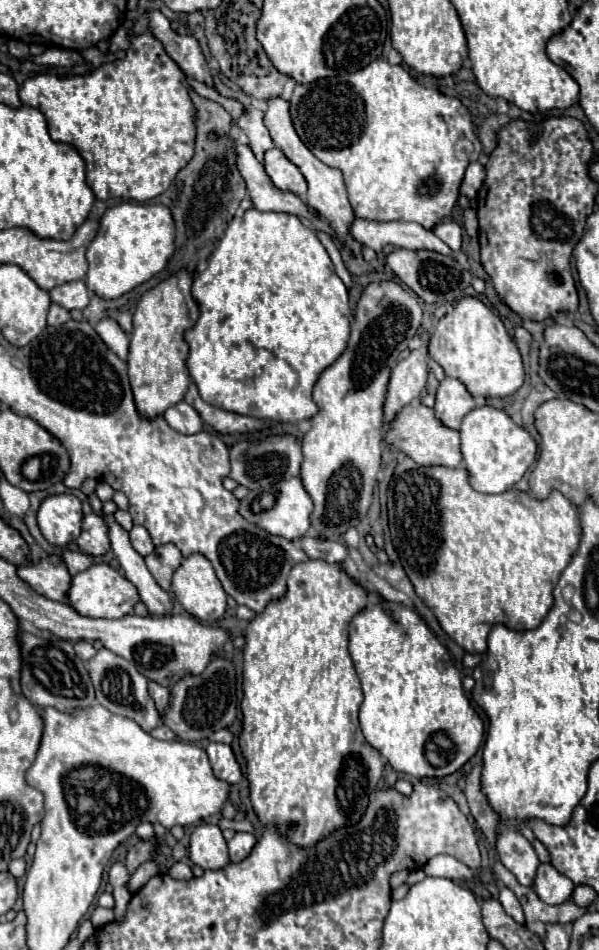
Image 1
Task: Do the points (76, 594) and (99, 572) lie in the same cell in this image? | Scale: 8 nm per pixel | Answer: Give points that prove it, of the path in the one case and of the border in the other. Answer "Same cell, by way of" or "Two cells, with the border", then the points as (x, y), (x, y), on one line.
Same cell, by way of (92, 586)

